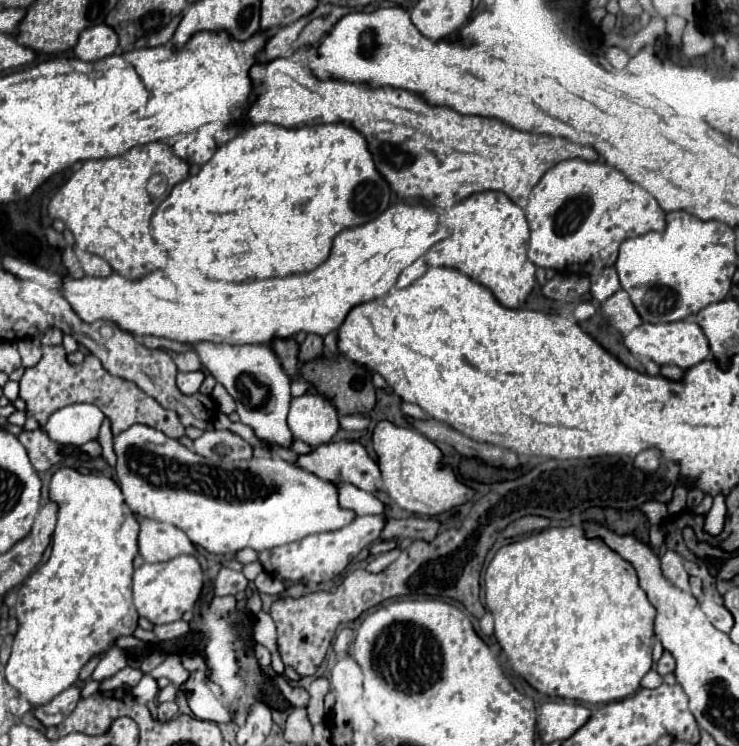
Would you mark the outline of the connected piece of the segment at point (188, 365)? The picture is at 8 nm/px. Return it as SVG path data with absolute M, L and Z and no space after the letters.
M196 351L178 353L176 355L176 365L178 365L180 371L198 371L198 369L202 369L202 361L196 355Z

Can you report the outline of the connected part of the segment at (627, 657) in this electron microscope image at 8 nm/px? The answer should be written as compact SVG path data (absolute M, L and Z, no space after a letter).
M577 526L544 529L522 541L504 545L490 561L486 575L484 575L484 585L486 585L486 605L488 605L488 611L494 615L494 637L498 639L500 647L504 649L512 669L518 675L522 675L536 691L540 691L548 697L562 697L562 699L574 699L574 701L598 705L598 703L620 701L640 689L642 677L652 667L652 647L656 641L656 637L654 637L656 609L650 605L646 593L640 589L638 577L636 577L636 571L632 569L632 565L628 561L624 561L618 553L608 549L600 539L586 539L584 529Z

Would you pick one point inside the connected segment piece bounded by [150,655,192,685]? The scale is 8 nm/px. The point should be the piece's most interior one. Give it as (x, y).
(171, 668)

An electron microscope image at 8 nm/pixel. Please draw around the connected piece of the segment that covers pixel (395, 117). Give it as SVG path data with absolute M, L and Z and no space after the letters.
M276 59L268 65L256 63L250 69L250 77L258 91L256 105L248 111L250 123L274 123L288 129L306 127L306 125L324 125L324 123L342 123L358 129L374 155L376 169L390 183L392 191L396 191L404 199L426 199L430 205L438 209L450 209L470 197L474 193L484 191L502 191L516 205L526 207L528 195L534 185L542 179L542 175L552 167L552 163L560 163L566 159L584 159L596 161L598 153L588 145L572 143L564 137L552 135L536 135L512 129L504 125L504 121L494 117L480 115L462 115L446 105L430 105L422 95L394 89L394 87L370 87L366 83L350 83L338 79L318 79L306 65L292 59Z

